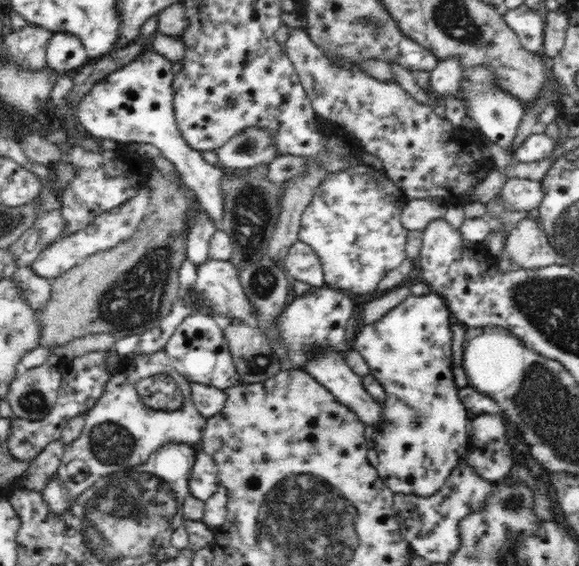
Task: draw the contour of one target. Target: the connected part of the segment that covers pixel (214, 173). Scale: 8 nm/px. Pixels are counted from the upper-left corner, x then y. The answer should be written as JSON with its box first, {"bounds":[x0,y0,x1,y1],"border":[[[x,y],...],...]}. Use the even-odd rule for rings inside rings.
{"bounds":[75,51,225,221],"border":[[[147,51],[127,66],[108,74],[96,82],[91,90],[75,105],[78,127],[95,140],[110,140],[120,143],[151,144],[161,150],[182,176],[186,188],[193,192],[197,203],[216,221],[225,215],[225,195],[221,193],[219,167],[208,164],[199,151],[188,147],[182,138],[174,115],[173,78],[171,61],[164,59],[157,51]]]}

